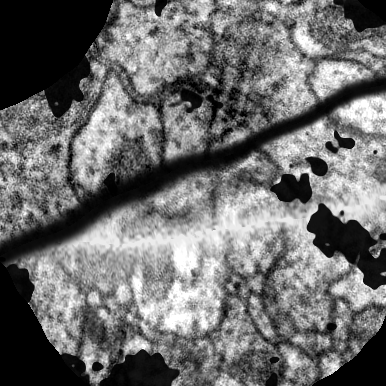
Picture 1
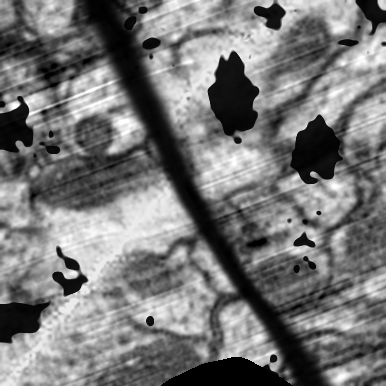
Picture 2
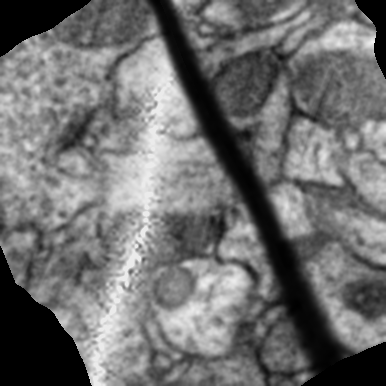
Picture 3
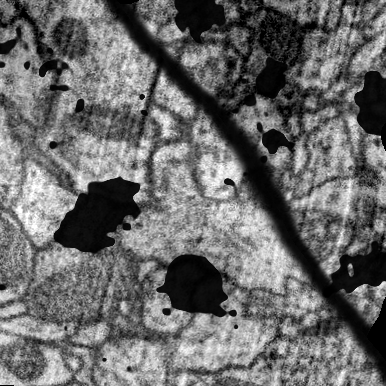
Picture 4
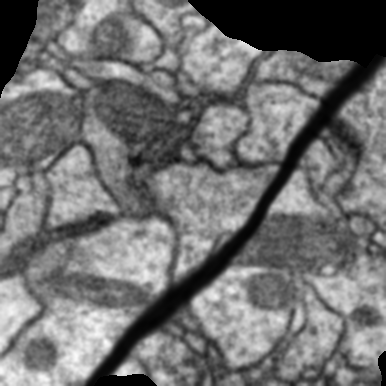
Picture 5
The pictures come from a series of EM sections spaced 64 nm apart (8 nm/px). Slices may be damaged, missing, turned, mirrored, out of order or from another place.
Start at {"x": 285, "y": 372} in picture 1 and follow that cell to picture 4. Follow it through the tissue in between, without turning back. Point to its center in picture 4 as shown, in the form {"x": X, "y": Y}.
{"x": 239, "y": 37}

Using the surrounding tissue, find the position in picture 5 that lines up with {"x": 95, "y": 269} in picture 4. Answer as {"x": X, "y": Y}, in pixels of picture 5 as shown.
{"x": 138, "y": 140}

